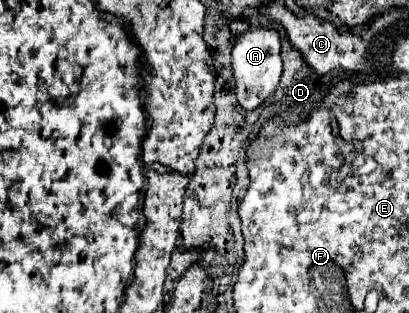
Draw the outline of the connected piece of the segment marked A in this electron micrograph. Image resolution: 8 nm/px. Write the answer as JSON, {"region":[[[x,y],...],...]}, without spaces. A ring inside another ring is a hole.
{"region":[[[253,28],[245,32],[243,36],[237,38],[233,52],[231,52],[231,62],[233,62],[233,78],[235,78],[235,96],[237,102],[245,110],[255,110],[261,106],[277,88],[279,78],[281,78],[281,42],[279,34],[271,28]]]}

